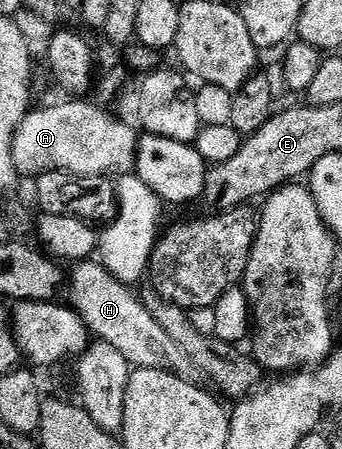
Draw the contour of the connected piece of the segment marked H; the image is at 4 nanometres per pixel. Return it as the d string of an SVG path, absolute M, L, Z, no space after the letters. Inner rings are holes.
M84 260L74 267L75 270L71 276L69 274L69 284L71 280L71 302L76 314L83 320L83 325L98 341L109 344L117 348L121 356L125 356L128 367L138 368L140 370L168 370L170 372L179 372L184 369L183 354L175 349L173 340L162 331L161 326L157 324L142 303L133 295L126 285L123 285L113 275L101 266L98 261Z

